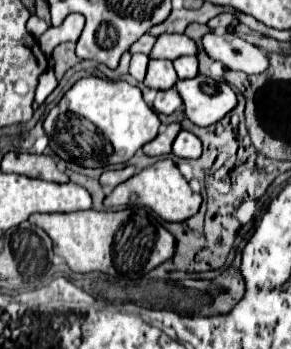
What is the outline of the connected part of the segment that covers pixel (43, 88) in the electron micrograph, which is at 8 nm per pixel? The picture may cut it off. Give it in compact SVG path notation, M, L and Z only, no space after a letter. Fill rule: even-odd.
M49 68L47 72L43 72L39 76L39 84L37 84L37 90L35 90L35 102L37 104L43 104L45 98L55 90L57 87L57 79L53 74L53 68Z

